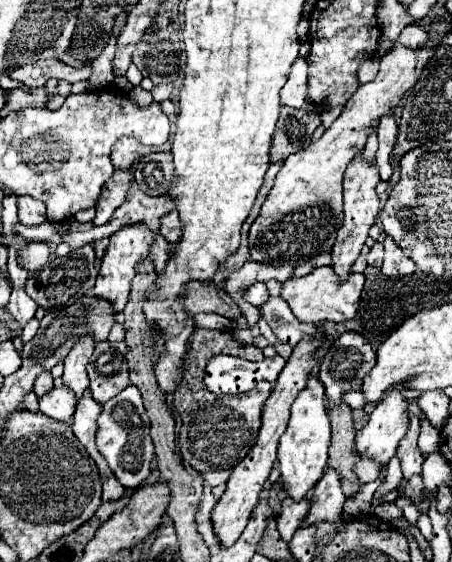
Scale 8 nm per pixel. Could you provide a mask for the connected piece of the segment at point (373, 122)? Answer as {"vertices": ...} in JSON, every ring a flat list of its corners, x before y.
{"vertices":[[395,43,393,49,381,57,377,77,357,89,357,93,347,101,343,113,321,135,321,139,281,165,275,185,249,231,253,261,267,265,301,263,331,251,337,229,343,225,343,173,353,157,363,151,367,137,373,127,379,125,379,119,383,115,391,115,399,107,403,95,415,87,421,71,433,59,433,47,435,43,419,49]]}

